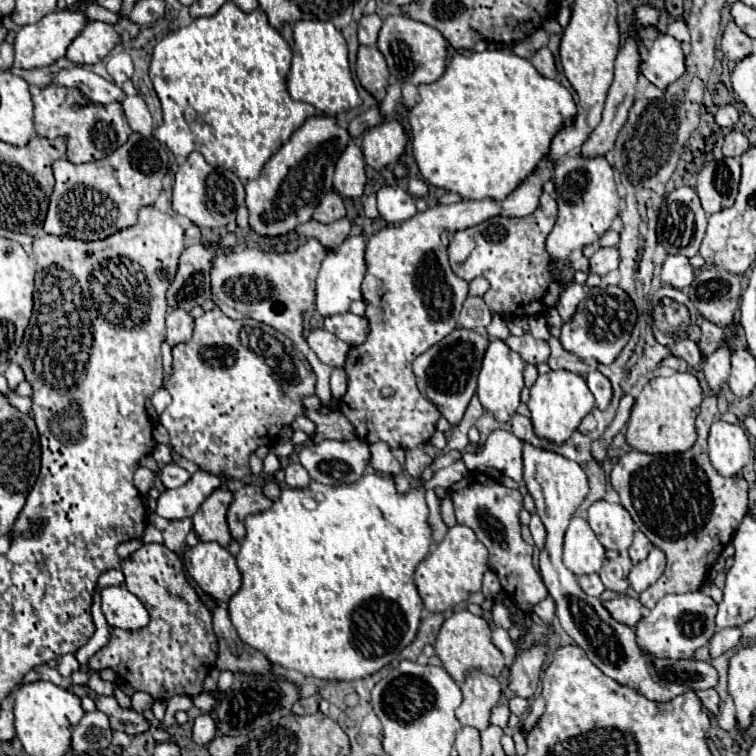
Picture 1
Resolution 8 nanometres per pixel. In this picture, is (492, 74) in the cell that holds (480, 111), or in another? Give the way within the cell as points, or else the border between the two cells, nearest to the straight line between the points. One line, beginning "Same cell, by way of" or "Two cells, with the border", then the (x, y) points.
Same cell, by way of (483, 74)

